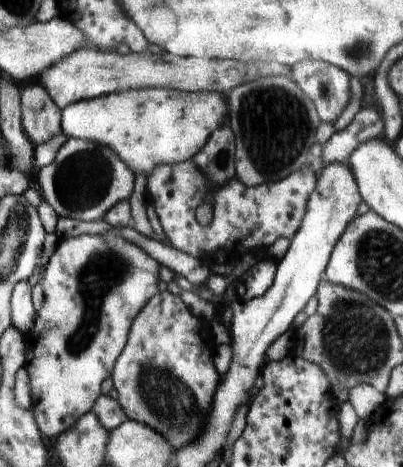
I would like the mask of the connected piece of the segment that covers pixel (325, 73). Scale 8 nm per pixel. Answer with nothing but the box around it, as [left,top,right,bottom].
[291,60,349,124]

